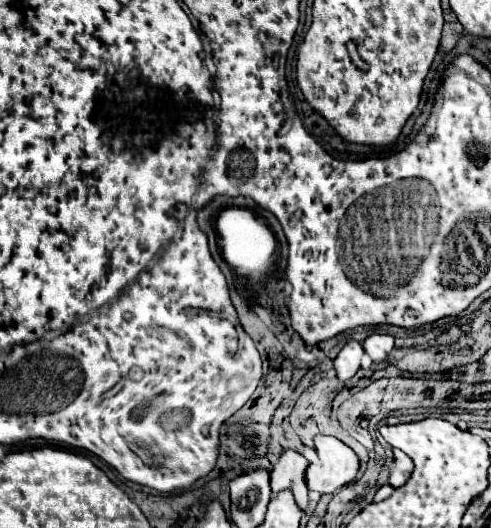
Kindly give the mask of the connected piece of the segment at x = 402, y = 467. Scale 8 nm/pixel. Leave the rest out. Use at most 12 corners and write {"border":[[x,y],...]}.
{"border":[[399,449],[395,467],[389,477],[391,487],[407,483],[413,471],[413,461]]}

